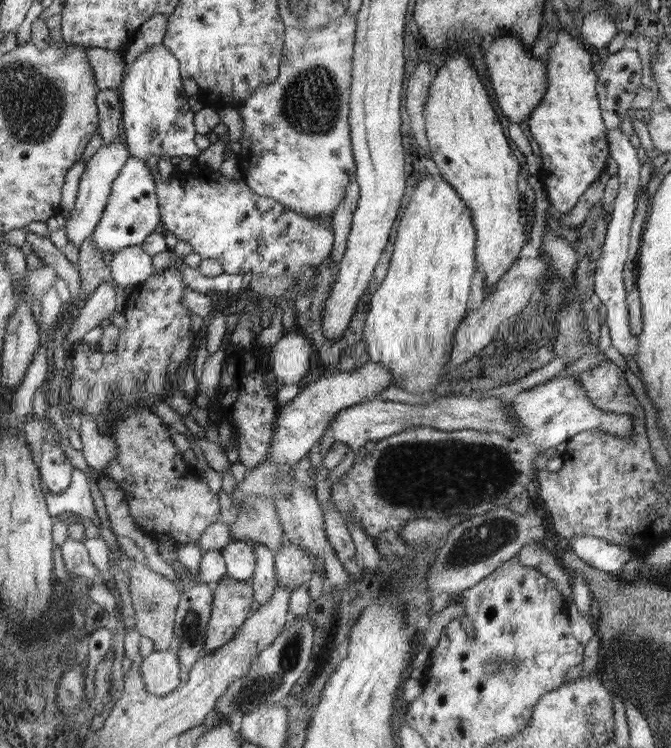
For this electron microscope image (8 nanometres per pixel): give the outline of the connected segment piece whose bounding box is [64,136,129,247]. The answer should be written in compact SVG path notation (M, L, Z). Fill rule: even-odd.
M120 136L116 141L108 143L108 145L104 143L85 164L79 182L74 210L71 210L70 216L65 220L64 230L67 234L67 242L79 247L93 234L94 229L97 228L98 223L104 216L113 182L117 180L118 173L121 172L128 160L129 149L126 147L126 140L124 140L123 136Z

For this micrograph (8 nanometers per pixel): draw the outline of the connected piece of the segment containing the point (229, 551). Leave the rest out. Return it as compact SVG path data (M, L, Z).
M232 541L222 548L227 576L239 581L249 581L255 571L256 555L250 543L244 541Z

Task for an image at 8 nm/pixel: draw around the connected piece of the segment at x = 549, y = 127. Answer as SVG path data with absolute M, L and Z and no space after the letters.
M560 29L556 44L549 49L546 57L546 67L549 68L548 88L544 100L529 117L528 126L532 138L540 145L539 156L543 160L540 181L549 204L564 214L576 206L577 200L586 189L604 172L606 158L609 157L609 142L606 142L606 125L600 99L596 98L596 82L599 80L596 80L596 72L592 70L592 60L586 48L578 40L574 40L566 30Z

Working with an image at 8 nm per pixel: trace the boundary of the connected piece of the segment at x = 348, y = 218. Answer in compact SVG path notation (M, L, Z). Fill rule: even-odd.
M353 180L346 187L346 194L338 208L333 212L333 222L331 224L336 239L333 241L332 253L328 259L340 261L343 257L347 238L352 226L353 214L359 201L359 184Z

